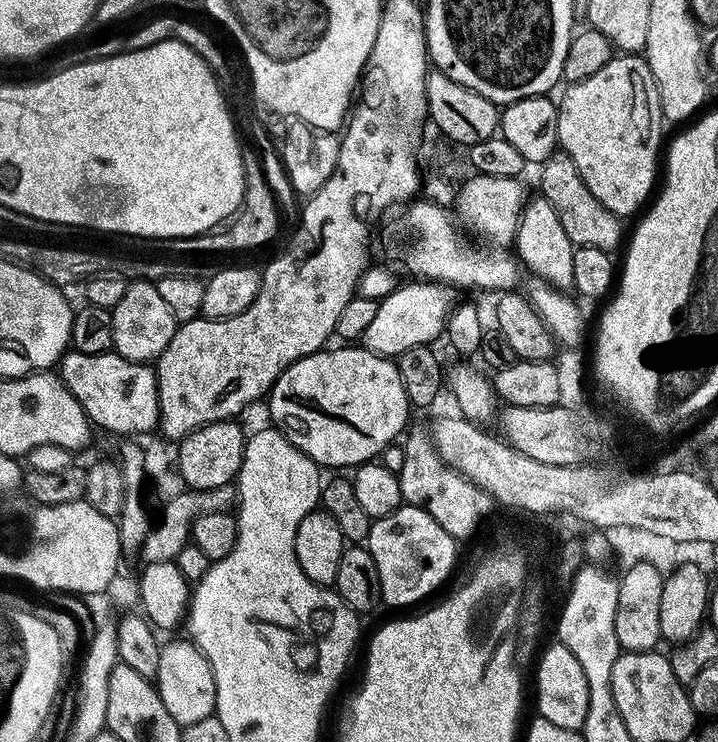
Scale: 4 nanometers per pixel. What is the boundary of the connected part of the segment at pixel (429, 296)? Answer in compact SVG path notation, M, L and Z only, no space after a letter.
M408 282L399 286L378 303L378 314L370 321L370 326L362 338L363 347L379 356L399 358L406 350L419 344L431 345L445 335L448 315L454 309L454 295L451 287L431 282Z

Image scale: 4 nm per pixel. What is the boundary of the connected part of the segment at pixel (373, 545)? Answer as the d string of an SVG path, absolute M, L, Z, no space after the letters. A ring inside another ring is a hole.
M412 504L395 508L390 514L373 519L366 547L378 566L380 599L385 605L404 608L436 592L448 580L456 564L457 541L452 539L426 510Z

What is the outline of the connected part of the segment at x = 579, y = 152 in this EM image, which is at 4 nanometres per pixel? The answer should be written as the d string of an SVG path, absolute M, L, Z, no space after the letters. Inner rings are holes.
M640 54L617 55L610 62L606 62L606 66L602 66L602 70L598 70L598 74L590 74L590 78L586 78L577 84L568 84L565 89L564 97L559 97L556 110L556 138L559 147L562 149L563 155L571 158L574 162L574 166L578 170L578 174L582 178L582 182L586 182L586 190L590 190L590 194L594 194L594 198L598 198L598 202L602 202L602 206L606 206L606 210L610 210L613 214L621 218L627 218L627 216L632 215L635 217L637 213L649 203L650 197L657 187L658 168L656 172L656 159L658 159L659 156L661 159L662 156L662 144L660 148L660 131L666 127L664 111L660 105L660 91L654 82L654 74L650 70L648 61Z

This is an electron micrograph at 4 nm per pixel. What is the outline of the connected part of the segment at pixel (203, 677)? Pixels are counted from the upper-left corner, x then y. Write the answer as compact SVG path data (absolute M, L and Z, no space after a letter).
M189 639L165 643L158 658L158 674L154 681L162 698L162 706L170 710L170 718L181 726L202 722L216 711L216 683L210 662Z

